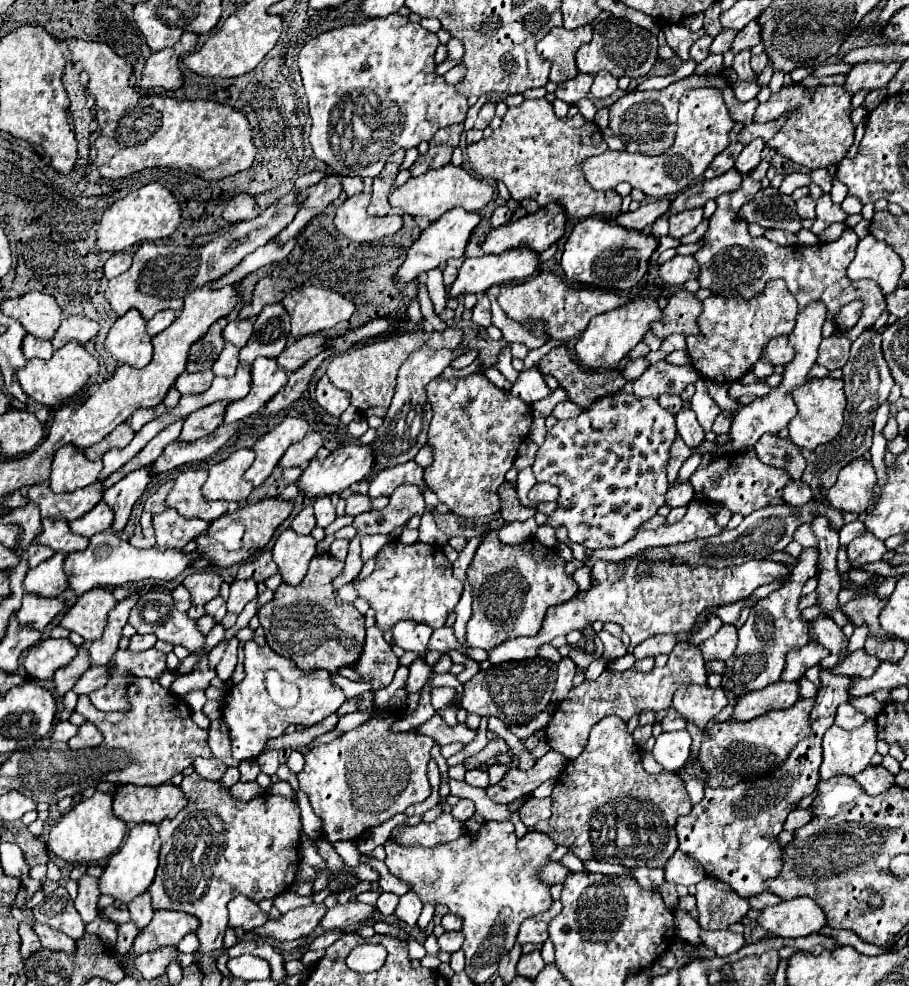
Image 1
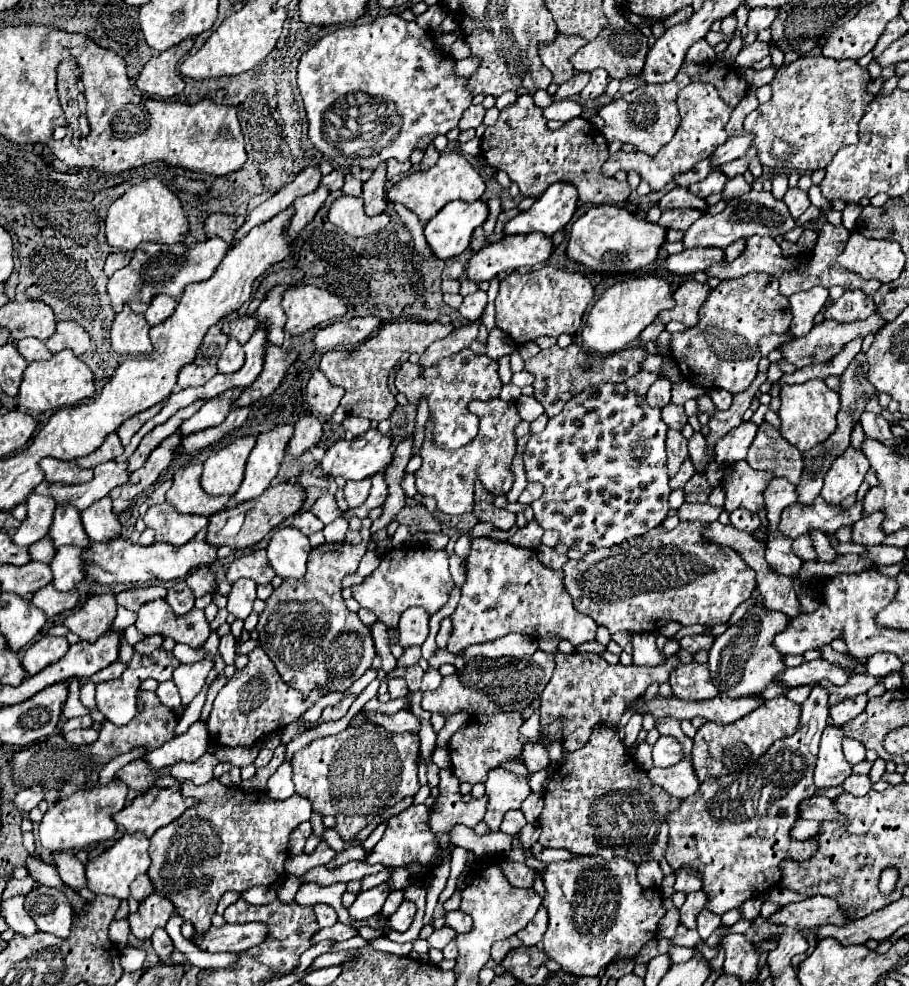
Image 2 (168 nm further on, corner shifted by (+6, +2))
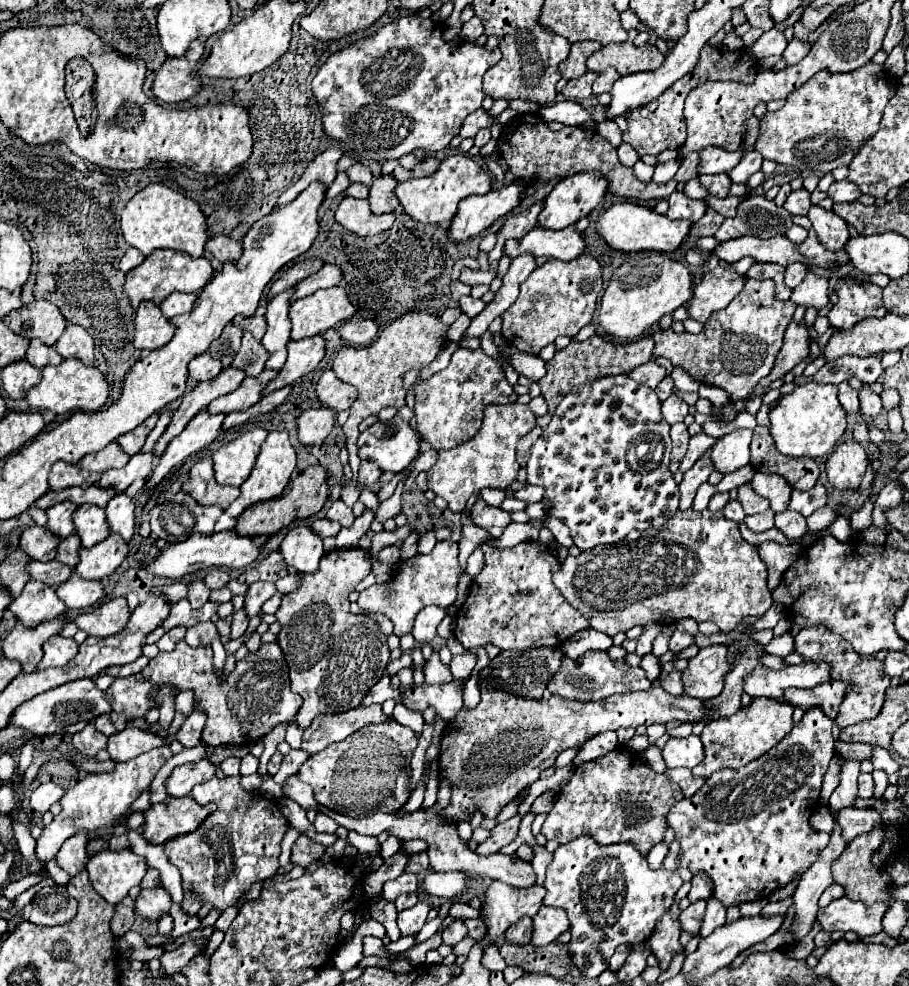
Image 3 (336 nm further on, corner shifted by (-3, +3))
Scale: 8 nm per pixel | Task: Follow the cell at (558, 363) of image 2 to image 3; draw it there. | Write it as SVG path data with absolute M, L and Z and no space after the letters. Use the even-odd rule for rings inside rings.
M591 336L585 342L571 342L567 348L557 350L555 356L547 362L547 374L539 380L541 396L549 404L549 414L555 412L557 404L563 400L563 396L567 392L571 392L571 388L581 386L581 384L591 382L591 380L599 380L603 376L629 374L637 366L649 362L651 354L653 354L653 338L651 336L645 336L645 338L637 340L637 342L619 344L619 346L613 344L613 342L603 340L601 336Z

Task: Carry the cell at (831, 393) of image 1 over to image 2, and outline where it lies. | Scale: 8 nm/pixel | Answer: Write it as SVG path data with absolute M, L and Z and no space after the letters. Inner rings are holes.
M810 379L802 385L782 385L780 391L780 435L800 451L810 451L814 445L824 443L836 429L836 413L840 409L840 397L828 389L822 379Z

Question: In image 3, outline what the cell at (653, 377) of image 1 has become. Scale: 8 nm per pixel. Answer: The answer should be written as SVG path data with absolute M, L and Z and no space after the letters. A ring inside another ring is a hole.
M651 360L651 362L635 368L635 370L629 374L629 378L633 378L635 382L639 382L639 384L643 384L643 386L655 388L655 386L665 378L665 370L663 370L655 360Z

